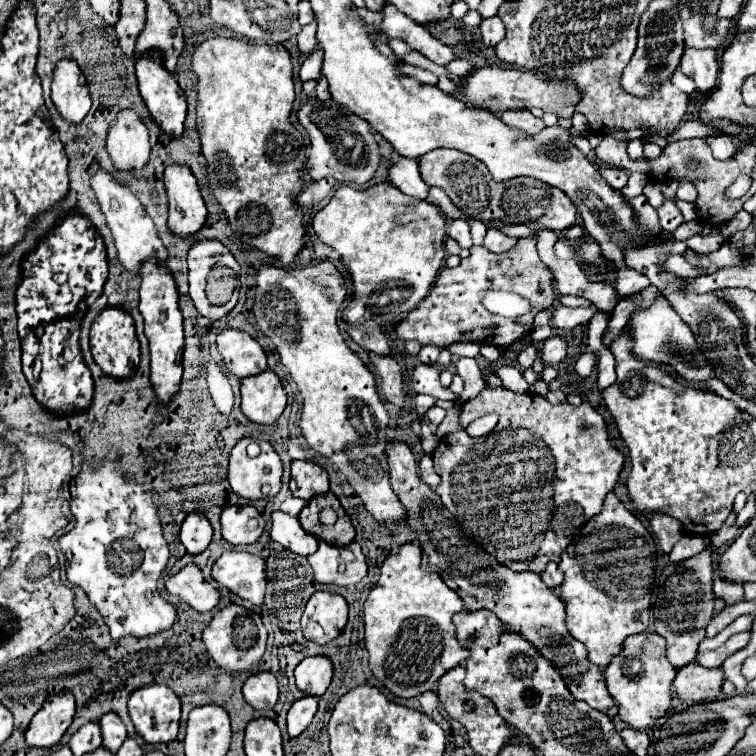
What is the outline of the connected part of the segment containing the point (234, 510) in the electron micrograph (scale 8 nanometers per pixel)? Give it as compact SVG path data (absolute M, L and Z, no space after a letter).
M228 506L220 522L222 536L230 544L252 544L266 528L266 520L254 506Z

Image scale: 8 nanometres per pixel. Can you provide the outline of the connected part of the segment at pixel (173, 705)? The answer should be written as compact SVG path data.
M162 684L138 688L128 700L130 718L138 734L150 742L172 742L180 724L180 698Z

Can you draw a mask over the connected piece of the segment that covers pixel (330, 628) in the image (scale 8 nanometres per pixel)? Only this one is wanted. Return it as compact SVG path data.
M314 592L302 614L302 632L316 644L340 636L348 620L348 602L334 592Z

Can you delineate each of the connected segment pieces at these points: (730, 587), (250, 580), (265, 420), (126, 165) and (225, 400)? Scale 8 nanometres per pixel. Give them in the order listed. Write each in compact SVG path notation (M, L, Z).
M714 576L714 594L726 604L738 604L744 600L742 584L726 584L720 576Z
M224 552L212 568L216 582L226 586L240 598L260 606L266 592L266 570L264 558L250 552Z
M264 370L256 376L240 380L242 390L242 412L256 424L274 424L284 406L286 392L284 386L272 370Z
M132 108L118 112L108 128L106 150L118 170L130 174L144 170L150 156L150 142L148 128L140 114L136 114Z
M210 360L206 368L208 368L208 388L210 388L216 408L220 412L230 412L230 408L234 404L234 396L232 396L232 386L230 386L226 374L214 360Z

